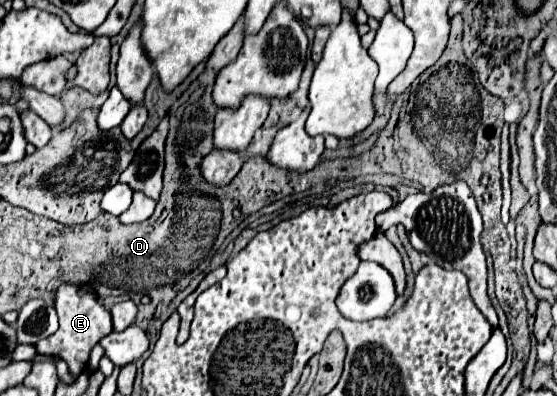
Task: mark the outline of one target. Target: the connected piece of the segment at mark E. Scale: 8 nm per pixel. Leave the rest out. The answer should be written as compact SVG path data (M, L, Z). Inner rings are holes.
M65 284L59 288L57 298L55 298L55 308L59 314L59 330L49 338L39 340L35 344L35 348L39 354L57 354L59 358L63 358L67 362L71 374L79 376L87 366L91 348L103 336L113 332L109 310L97 302L95 294L89 288L83 288L83 286L79 288L79 286L71 286L71 284Z

